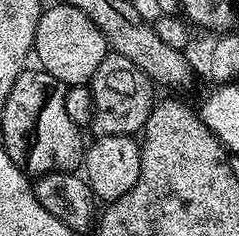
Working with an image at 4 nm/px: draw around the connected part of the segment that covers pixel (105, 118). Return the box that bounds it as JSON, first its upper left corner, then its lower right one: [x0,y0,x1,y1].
[88,51,156,136]

